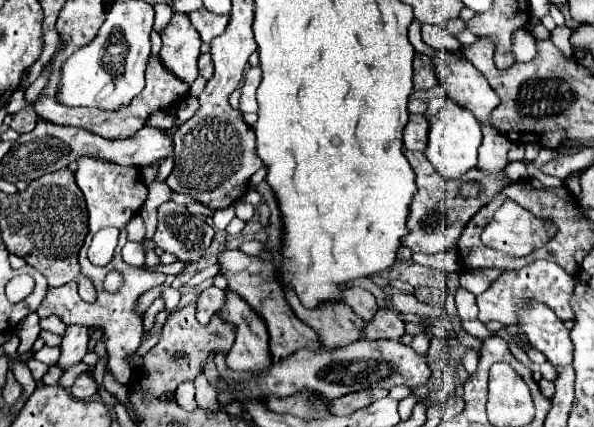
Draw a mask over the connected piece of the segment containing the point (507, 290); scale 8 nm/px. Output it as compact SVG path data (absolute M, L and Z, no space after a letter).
M534 261L534 263L524 265L518 271L506 271L490 285L490 289L486 293L476 297L478 299L478 309L480 309L478 319L482 323L500 321L504 325L516 325L514 303L528 301L528 299L536 299L536 301L546 303L562 321L574 319L574 311L570 307L570 299L574 295L574 283L576 283L576 279L552 261Z

